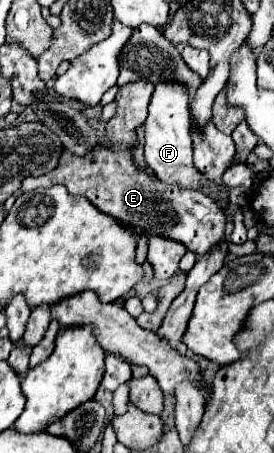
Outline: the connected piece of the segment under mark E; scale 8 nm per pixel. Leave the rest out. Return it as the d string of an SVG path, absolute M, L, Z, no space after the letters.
M138 81L120 87L116 95L118 101L116 115L106 125L108 135L108 141L104 141L106 151L96 149L94 153L90 153L90 157L74 157L70 151L64 151L54 171L40 177L26 177L22 181L22 191L32 191L36 187L64 185L70 195L72 193L84 195L86 199L90 199L94 207L98 207L104 213L112 213L118 221L132 225L136 231L144 229L148 235L150 233L166 235L170 239L184 243L186 249L198 255L206 255L226 237L224 209L218 207L204 193L170 189L170 185L162 185L162 181L148 175L148 171L138 171L128 153L130 147L136 145L136 127L146 119L152 91L154 85L150 85L150 81Z

